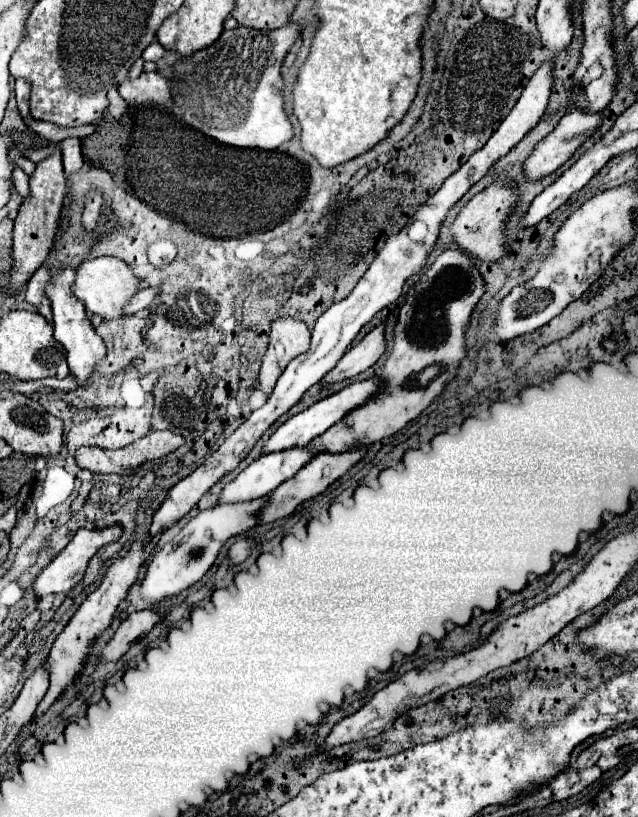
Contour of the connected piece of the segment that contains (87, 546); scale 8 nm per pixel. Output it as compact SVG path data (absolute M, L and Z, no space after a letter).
M112 526L112 528L102 528L102 530L78 530L74 534L74 538L70 540L70 544L48 564L42 568L42 572L34 578L32 582L32 592L40 598L40 596L46 596L46 594L58 594L58 592L68 592L72 586L76 586L82 576L84 576L84 570L88 566L88 560L96 554L98 548L102 548L104 544L108 542L116 542L120 538L122 530L118 526Z

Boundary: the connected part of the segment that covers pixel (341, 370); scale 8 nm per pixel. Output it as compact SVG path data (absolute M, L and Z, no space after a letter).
M384 326L374 328L370 334L364 336L364 340L356 346L352 346L342 360L320 380L320 386L328 386L332 382L342 382L346 378L352 378L364 370L368 370L376 360L384 354L386 342L384 342Z

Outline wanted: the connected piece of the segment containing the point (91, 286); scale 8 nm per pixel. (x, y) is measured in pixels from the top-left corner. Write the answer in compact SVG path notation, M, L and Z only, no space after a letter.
M100 256L100 258L92 258L82 262L76 268L76 280L72 284L72 294L84 302L86 312L88 314L98 314L106 320L112 318L120 318L122 316L122 306L136 294L138 290L138 278L134 276L132 268L128 264L124 264L118 258L108 258L108 256Z

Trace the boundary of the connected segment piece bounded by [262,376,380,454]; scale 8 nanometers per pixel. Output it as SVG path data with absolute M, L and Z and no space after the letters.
M374 376L374 378L370 378L370 380L356 382L356 384L344 388L344 390L340 390L340 392L336 392L336 394L324 398L324 400L312 404L310 408L298 412L296 416L288 418L284 424L280 424L278 430L276 430L276 432L268 438L268 442L262 446L262 454L272 454L272 452L280 452L280 450L296 448L296 446L302 448L302 446L308 444L312 438L324 434L324 432L326 432L332 424L336 424L336 422L338 422L348 410L352 410L352 408L356 408L356 406L362 406L362 404L364 404L364 402L366 402L366 400L368 400L378 388L380 388L380 380L378 380L378 376Z

